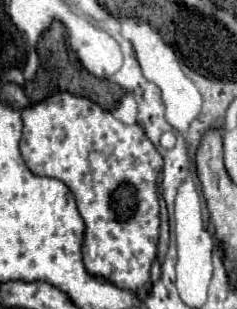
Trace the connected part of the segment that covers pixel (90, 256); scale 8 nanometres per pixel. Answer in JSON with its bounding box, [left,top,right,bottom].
[20,93,162,291]

